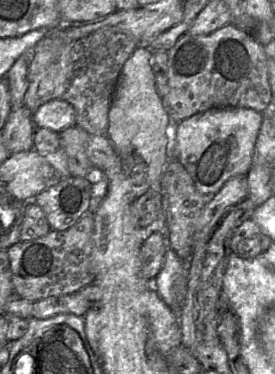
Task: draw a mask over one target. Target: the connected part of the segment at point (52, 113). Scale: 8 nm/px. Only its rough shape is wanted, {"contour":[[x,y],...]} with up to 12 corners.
{"contour":[[54,99],[34,111],[36,128],[59,133],[75,126],[75,110]]}

